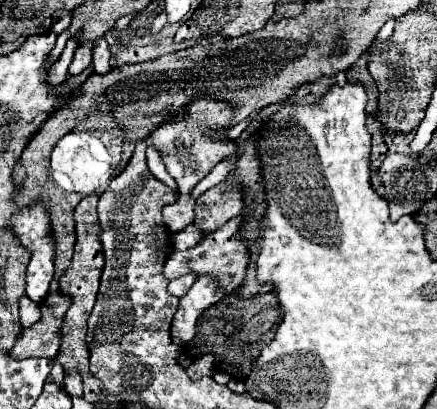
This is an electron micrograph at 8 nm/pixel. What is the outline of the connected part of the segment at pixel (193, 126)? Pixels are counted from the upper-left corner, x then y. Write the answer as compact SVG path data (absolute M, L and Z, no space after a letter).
M199 98L187 108L173 112L171 120L163 122L155 132L151 132L151 144L159 152L163 152L163 162L167 166L167 172L179 184L179 200L163 208L163 222L169 226L171 232L181 232L193 222L195 198L191 198L191 190L195 188L195 184L203 180L221 160L237 152L235 140L225 136L225 132L231 128L233 110L235 110L233 104Z

